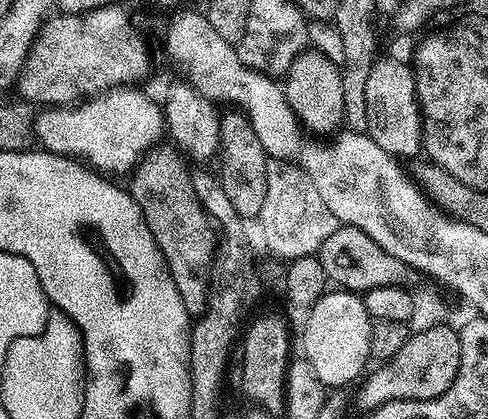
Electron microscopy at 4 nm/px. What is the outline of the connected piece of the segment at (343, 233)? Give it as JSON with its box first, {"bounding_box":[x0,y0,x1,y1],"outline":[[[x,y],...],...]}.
{"bounding_box":[322,226,423,294],"outline":[[[342,226],[337,228],[331,237],[333,240],[327,238],[329,248],[325,248],[325,263],[322,266],[328,279],[338,289],[354,294],[364,294],[381,286],[397,286],[413,290],[416,289],[416,284],[423,280],[422,273],[407,262],[399,262],[395,254],[387,254],[387,250],[383,250],[379,242],[367,238],[363,230]]]}

